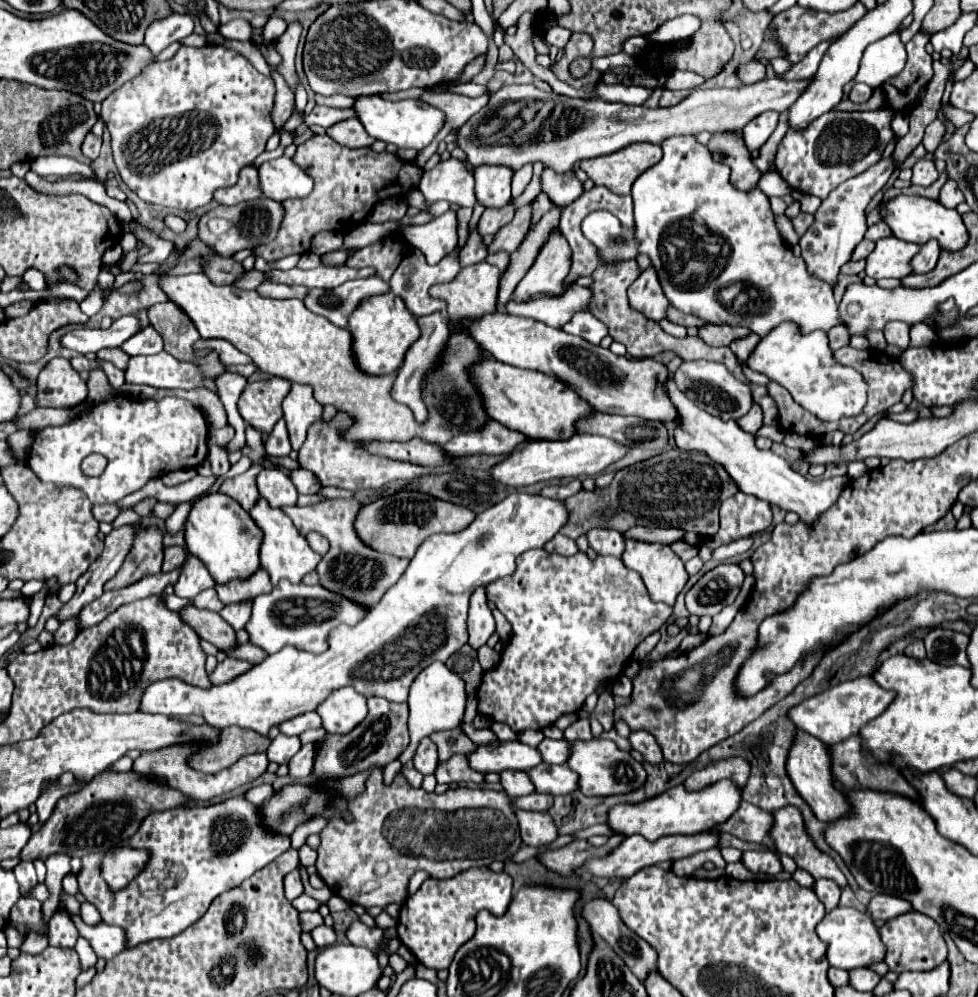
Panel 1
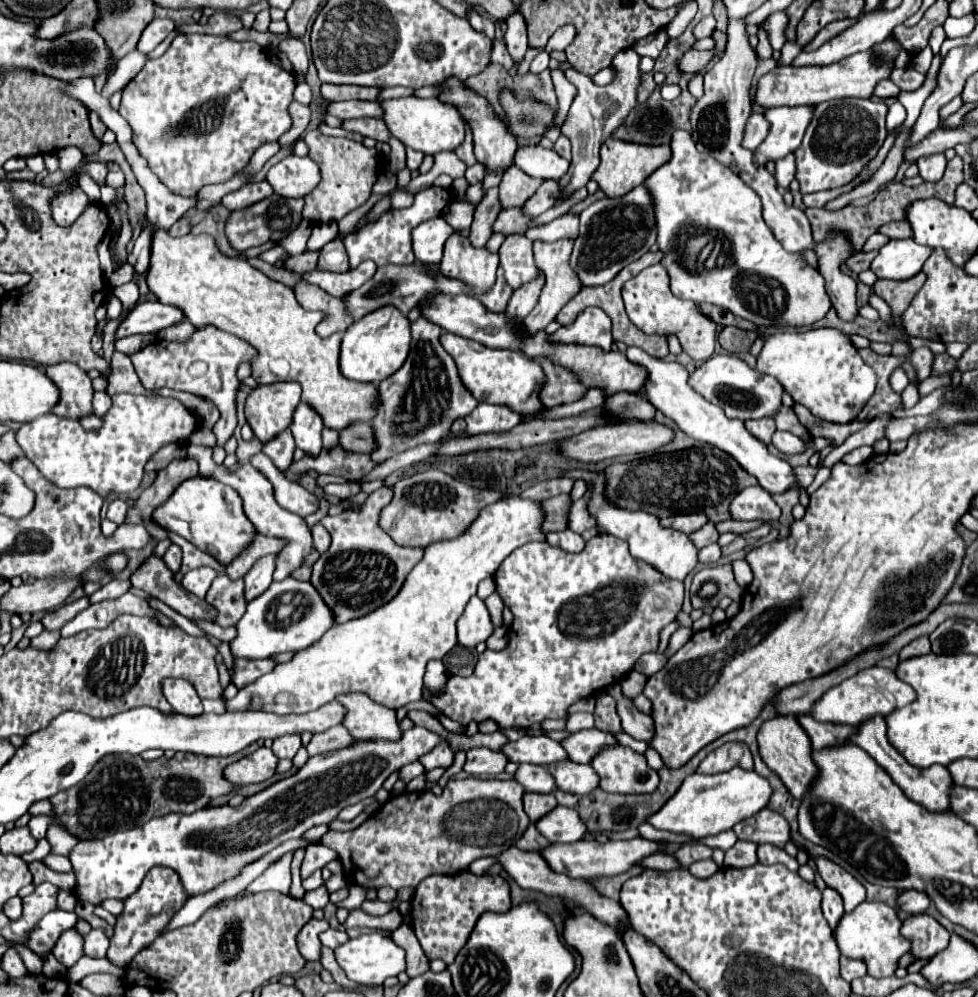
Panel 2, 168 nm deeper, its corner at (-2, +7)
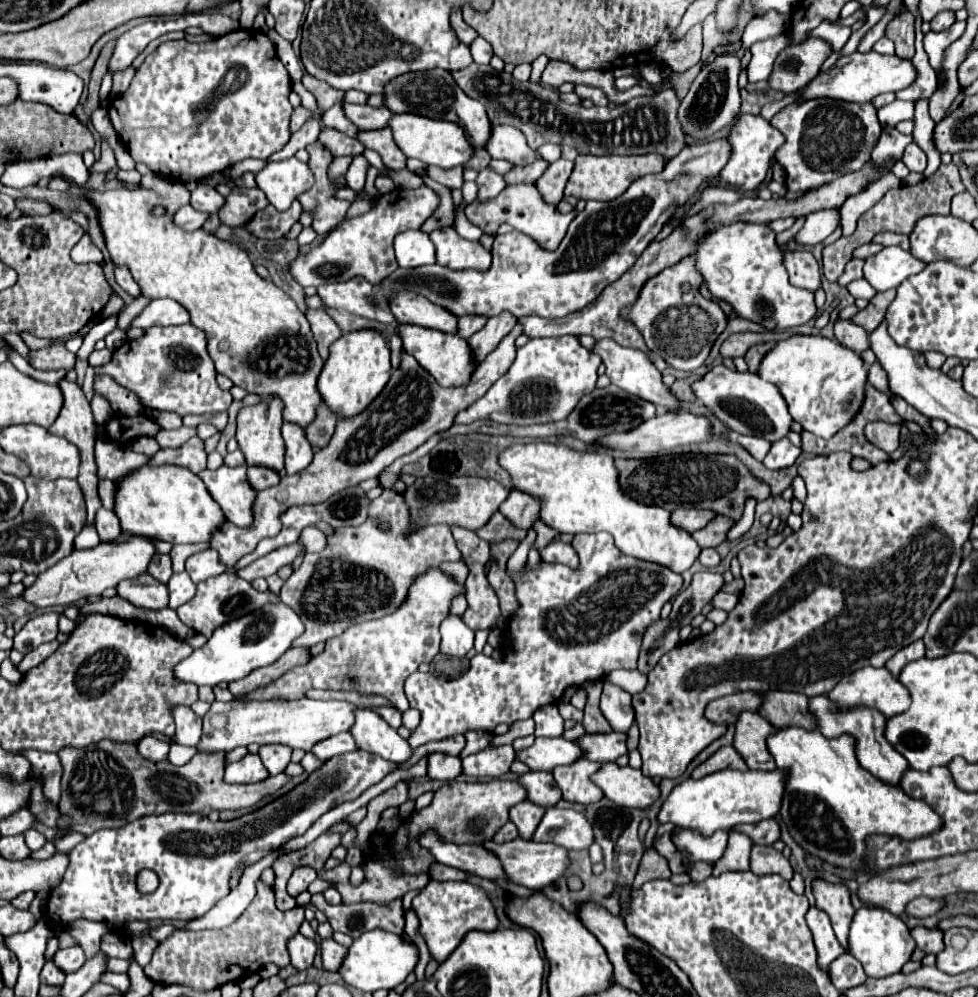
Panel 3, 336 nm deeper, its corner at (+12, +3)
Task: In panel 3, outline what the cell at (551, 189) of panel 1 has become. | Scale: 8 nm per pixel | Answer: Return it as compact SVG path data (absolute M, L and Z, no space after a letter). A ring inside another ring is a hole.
M494 125L484 149L494 159L508 159L516 167L536 161L536 151L532 151L528 147L520 129L516 129L512 125Z

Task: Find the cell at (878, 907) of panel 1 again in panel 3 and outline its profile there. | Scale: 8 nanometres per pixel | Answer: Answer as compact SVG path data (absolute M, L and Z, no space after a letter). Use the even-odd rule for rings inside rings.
M918 897L918 899L914 899L914 901L908 903L908 907L906 907L906 915L914 915L914 917L930 917L930 915L938 913L944 905L946 905L944 899Z

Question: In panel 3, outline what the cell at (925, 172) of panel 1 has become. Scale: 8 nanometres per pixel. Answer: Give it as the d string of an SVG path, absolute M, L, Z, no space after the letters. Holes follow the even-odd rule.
M910 143L906 147L902 161L910 171L916 171L916 173L924 173L926 169L926 153L916 143Z

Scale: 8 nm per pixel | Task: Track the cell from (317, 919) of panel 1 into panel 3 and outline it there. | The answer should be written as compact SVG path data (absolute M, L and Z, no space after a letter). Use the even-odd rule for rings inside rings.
M294 935L290 941L288 941L288 951L290 951L290 959L292 959L292 965L298 969L298 971L306 971L312 961L314 961L314 955L316 955L316 941L312 939L306 939L304 935Z

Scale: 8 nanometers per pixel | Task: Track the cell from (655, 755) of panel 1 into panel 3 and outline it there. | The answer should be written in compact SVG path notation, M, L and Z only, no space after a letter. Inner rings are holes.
M602 679L604 687L602 687L602 699L600 699L600 709L604 713L604 717L610 721L614 731L626 733L630 729L630 725L634 723L634 709L630 703L630 693L626 693L624 689L620 689L618 685L608 683L606 679Z

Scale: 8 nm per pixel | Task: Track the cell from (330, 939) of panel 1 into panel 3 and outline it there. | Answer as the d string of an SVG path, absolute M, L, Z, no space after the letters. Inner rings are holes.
M324 939L322 945L322 965L326 971L336 973L340 969L340 961L344 959L344 955L348 955L348 949L338 945L334 939Z

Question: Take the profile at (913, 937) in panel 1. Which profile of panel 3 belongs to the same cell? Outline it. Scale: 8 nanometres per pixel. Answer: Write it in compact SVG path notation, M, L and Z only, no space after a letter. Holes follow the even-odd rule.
M914 927L912 929L912 937L918 943L918 947L926 953L940 953L940 949L944 949L942 937L944 933L940 929L926 929L926 927Z

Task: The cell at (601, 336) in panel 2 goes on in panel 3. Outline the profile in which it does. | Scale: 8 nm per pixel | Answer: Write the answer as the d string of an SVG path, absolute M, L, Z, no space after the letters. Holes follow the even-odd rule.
M574 335L530 339L524 347L518 349L512 367L488 389L484 397L460 411L454 423L468 425L478 419L494 419L506 425L536 425L562 421L564 417L568 417L568 413L572 413L572 409L586 393L594 391L598 379L598 365L600 357L584 349Z

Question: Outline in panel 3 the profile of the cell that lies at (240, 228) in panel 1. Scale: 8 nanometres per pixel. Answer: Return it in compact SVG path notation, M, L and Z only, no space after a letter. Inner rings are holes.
M294 201L288 211L276 211L272 205L268 205L266 209L258 211L252 217L252 221L246 225L246 229L260 239L278 241L300 219L300 213L302 213L302 205L298 201Z

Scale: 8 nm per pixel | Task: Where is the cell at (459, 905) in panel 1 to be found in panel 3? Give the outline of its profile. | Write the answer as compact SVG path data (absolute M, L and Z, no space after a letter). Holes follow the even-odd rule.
M430 881L414 897L412 907L420 917L420 933L428 943L430 955L440 963L462 943L468 931L494 931L498 927L494 907L486 893L466 881Z

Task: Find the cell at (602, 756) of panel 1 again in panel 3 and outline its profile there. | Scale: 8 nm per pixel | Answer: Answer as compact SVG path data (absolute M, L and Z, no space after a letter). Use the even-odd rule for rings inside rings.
M604 763L592 779L620 807L646 809L660 797L660 787L650 777L644 777L640 769Z

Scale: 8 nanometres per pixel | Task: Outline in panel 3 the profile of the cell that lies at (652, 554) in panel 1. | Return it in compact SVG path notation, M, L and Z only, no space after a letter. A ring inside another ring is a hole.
M516 443L500 453L498 463L508 471L512 489L540 499L538 517L560 533L608 531L624 555L654 561L674 573L690 569L702 551L688 531L672 525L670 511L656 505L640 505L624 495L614 457L608 453L576 451L558 443Z

